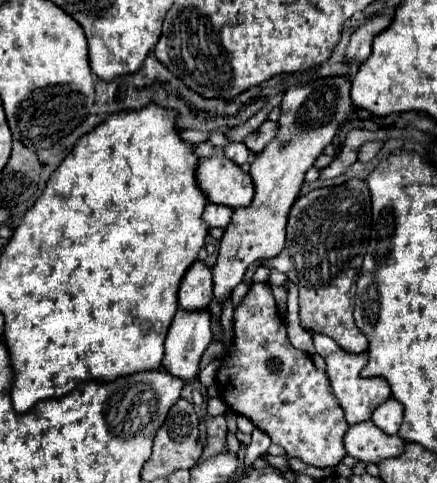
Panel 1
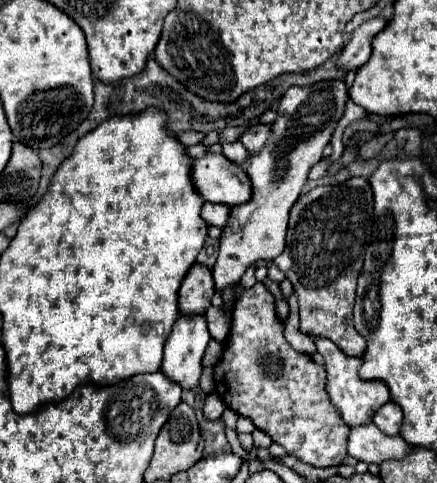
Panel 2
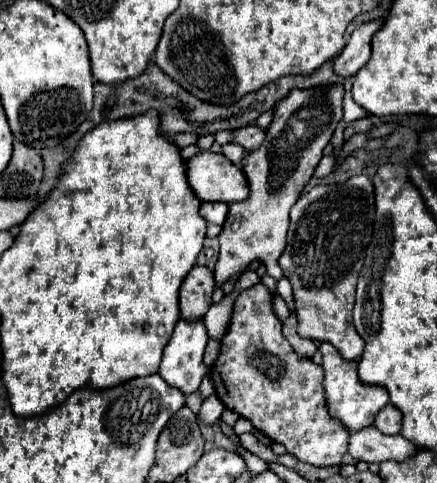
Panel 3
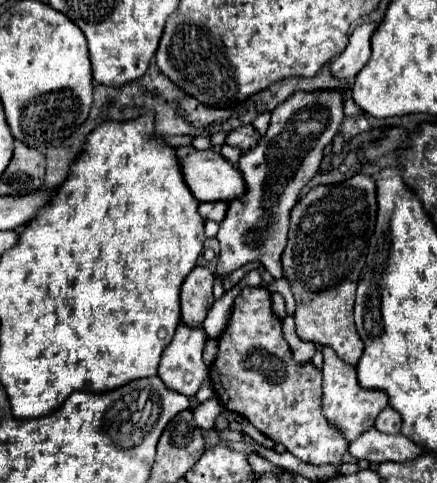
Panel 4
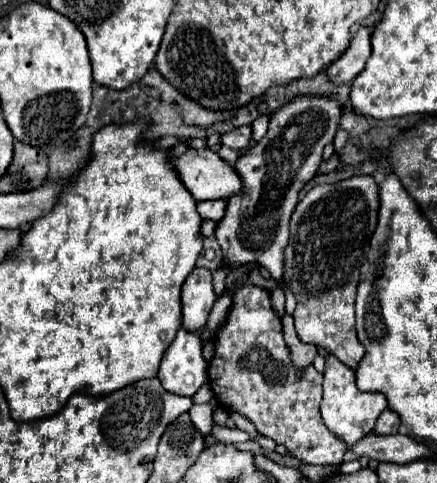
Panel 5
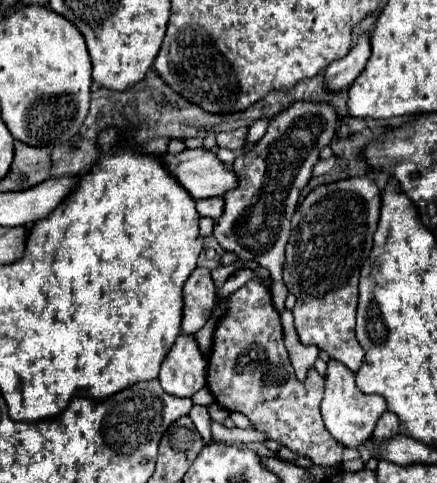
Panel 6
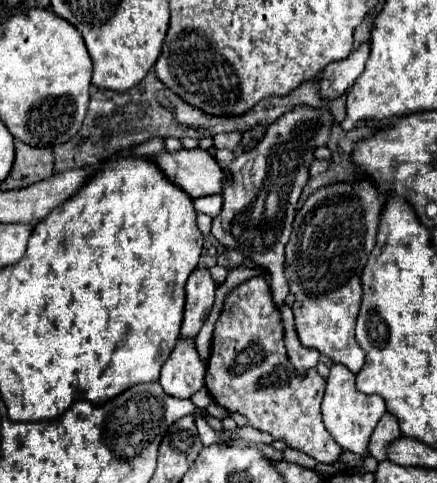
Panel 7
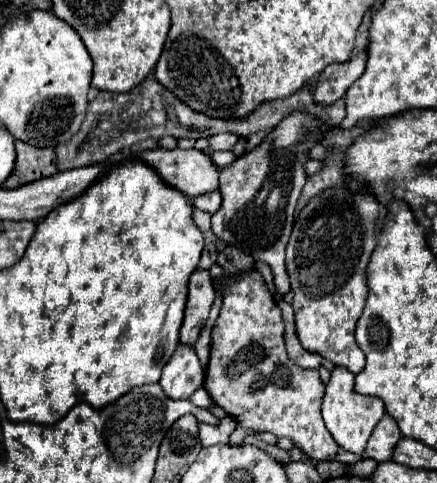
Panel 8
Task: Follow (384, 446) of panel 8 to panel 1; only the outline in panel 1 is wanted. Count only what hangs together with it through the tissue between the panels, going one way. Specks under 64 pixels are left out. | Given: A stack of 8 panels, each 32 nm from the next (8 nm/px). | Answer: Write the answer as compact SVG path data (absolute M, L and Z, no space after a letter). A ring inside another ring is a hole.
M388 398L384 404L380 404L374 410L372 422L380 426L386 434L398 434L398 428L402 424L402 414L404 414L404 406L398 400Z

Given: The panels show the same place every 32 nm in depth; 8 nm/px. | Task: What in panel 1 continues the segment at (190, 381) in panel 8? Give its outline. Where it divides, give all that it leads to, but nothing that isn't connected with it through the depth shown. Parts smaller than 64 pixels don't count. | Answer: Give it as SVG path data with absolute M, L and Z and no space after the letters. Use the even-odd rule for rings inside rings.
M180 308L168 328L162 364L172 376L190 382L198 374L200 356L212 340L210 312L188 312Z

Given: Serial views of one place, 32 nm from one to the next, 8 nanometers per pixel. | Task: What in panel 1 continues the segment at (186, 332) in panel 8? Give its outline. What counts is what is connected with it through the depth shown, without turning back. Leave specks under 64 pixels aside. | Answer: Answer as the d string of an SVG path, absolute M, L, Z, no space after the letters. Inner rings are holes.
M196 260L184 274L178 290L178 304L184 310L204 310L212 300L212 274L206 262Z

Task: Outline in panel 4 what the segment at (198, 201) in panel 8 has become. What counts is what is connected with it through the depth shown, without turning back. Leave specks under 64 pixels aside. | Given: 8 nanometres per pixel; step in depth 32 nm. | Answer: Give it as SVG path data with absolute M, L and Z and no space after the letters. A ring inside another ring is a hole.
M202 202L198 206L198 212L204 220L212 220L216 224L222 224L224 220L224 214L228 210L228 204L226 202Z

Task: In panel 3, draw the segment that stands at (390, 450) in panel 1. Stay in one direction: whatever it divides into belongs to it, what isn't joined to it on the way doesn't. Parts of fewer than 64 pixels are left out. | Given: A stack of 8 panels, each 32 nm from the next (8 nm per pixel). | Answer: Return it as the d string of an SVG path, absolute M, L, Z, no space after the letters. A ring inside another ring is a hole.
M368 426L360 432L350 436L348 454L356 460L364 462L384 462L384 460L406 460L408 456L416 454L416 446L408 442L404 436L394 434L386 436L376 426Z

